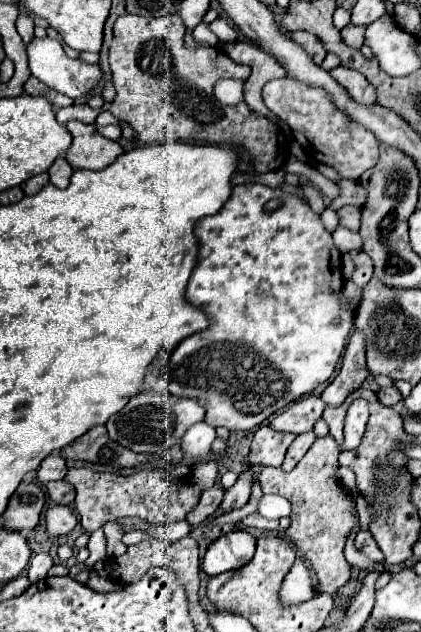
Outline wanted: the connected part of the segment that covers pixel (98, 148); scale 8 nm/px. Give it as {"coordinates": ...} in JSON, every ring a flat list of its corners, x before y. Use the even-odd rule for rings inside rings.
{"coordinates":[[71,120,67,122,67,130,71,132,73,142,65,158,75,170,77,168,103,170,109,164,113,164,113,160,117,160,117,156,123,152,119,142,103,138,97,132,95,124,83,124,83,122]]}

